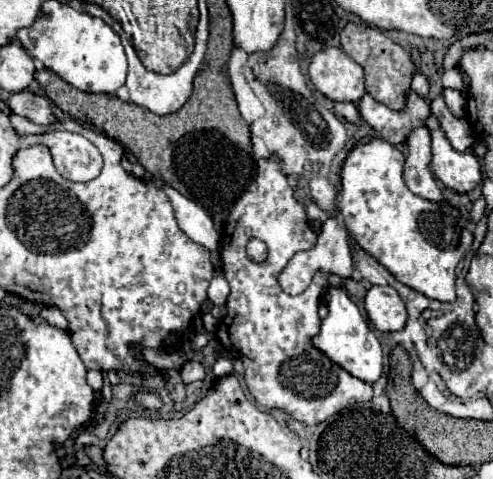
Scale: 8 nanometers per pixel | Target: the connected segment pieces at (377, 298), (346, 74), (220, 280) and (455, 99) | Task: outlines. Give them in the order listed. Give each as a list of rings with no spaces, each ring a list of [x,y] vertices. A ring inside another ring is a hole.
[[[372,286],[366,292],[364,308],[380,332],[396,332],[406,324],[406,306],[392,286]]]
[[[340,48],[318,52],[308,74],[314,88],[334,102],[358,102],[366,94],[362,66]]]
[[[216,274],[210,282],[210,288],[208,288],[208,298],[214,302],[214,304],[224,304],[226,298],[230,294],[230,286],[226,282],[226,278],[222,274]]]
[[[442,90],[446,102],[448,102],[448,108],[452,112],[452,116],[456,118],[464,118],[466,116],[466,98],[458,92],[458,90]]]

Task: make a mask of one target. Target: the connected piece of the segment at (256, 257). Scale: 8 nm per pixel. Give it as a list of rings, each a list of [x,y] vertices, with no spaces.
[[[252,238],[252,240],[248,242],[246,252],[248,252],[248,258],[250,258],[252,262],[256,262],[256,264],[260,264],[260,262],[264,262],[264,260],[268,258],[268,248],[266,248],[264,242],[258,240],[258,238]]]

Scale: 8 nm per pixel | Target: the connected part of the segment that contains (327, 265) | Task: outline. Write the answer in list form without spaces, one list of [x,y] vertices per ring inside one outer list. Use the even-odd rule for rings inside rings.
[[[412,90],[408,92],[408,106],[402,112],[390,110],[386,106],[376,101],[370,94],[366,94],[362,100],[358,102],[359,113],[362,119],[371,126],[376,136],[370,144],[358,144],[346,158],[342,170],[340,170],[340,182],[342,182],[342,190],[340,190],[340,208],[338,208],[338,216],[336,218],[328,218],[322,226],[320,238],[316,242],[316,246],[308,252],[298,252],[294,254],[294,258],[290,258],[290,262],[286,264],[286,268],[280,272],[278,282],[282,286],[282,290],[286,294],[300,294],[308,288],[312,274],[326,272],[326,274],[336,274],[340,278],[350,278],[352,276],[352,254],[350,254],[350,240],[356,240],[368,254],[372,254],[382,266],[386,266],[386,270],[402,284],[414,288],[416,292],[438,300],[438,302],[454,302],[456,300],[456,266],[458,262],[464,258],[464,254],[470,250],[472,246],[472,232],[468,230],[468,216],[462,214],[458,208],[454,208],[448,202],[432,202],[432,200],[424,200],[416,194],[412,194],[408,190],[408,186],[404,184],[402,178],[402,168],[404,168],[404,154],[402,150],[398,150],[398,145],[405,142],[415,127],[424,126],[428,114],[430,114],[430,106],[426,100],[422,100],[420,96],[416,96]]]

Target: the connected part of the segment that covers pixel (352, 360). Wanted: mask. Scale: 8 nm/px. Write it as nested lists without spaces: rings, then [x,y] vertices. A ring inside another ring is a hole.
[[[330,288],[328,316],[322,320],[320,332],[310,338],[310,344],[322,352],[328,360],[344,368],[348,374],[360,378],[362,382],[374,384],[382,376],[382,348],[374,332],[370,330],[366,318],[360,314],[358,306],[346,296],[342,288]]]

